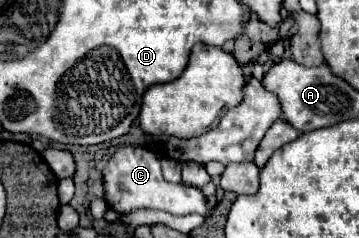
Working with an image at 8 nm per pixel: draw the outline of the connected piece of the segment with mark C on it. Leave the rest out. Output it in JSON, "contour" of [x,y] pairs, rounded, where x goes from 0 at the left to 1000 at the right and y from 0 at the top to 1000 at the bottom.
{"contour":[[[370,613],[331,622],[304,664],[304,681],[287,714],[287,773],[292,773],[298,857],[343,908],[354,908],[376,882],[454,882],[482,908],[521,908],[521,899],[577,908],[593,882],[577,824],[554,790],[465,765],[448,731],[443,655],[415,622],[370,622]]]}

